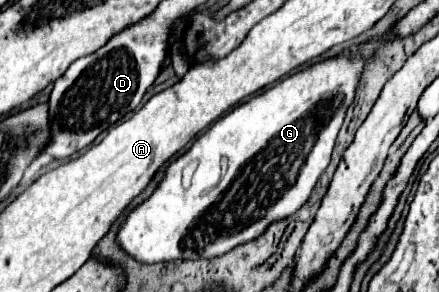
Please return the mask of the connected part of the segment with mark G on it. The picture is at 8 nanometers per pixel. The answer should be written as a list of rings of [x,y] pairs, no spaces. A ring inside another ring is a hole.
[[[372,42],[352,48],[350,54],[330,58],[298,72],[222,116],[192,144],[188,152],[168,166],[166,176],[154,194],[130,212],[126,222],[120,226],[118,244],[132,258],[146,264],[178,258],[212,258],[258,238],[268,224],[294,214],[308,200],[316,180],[330,162],[344,114],[356,94],[358,76],[372,52]],[[214,168],[220,172],[218,178],[214,178]]]

